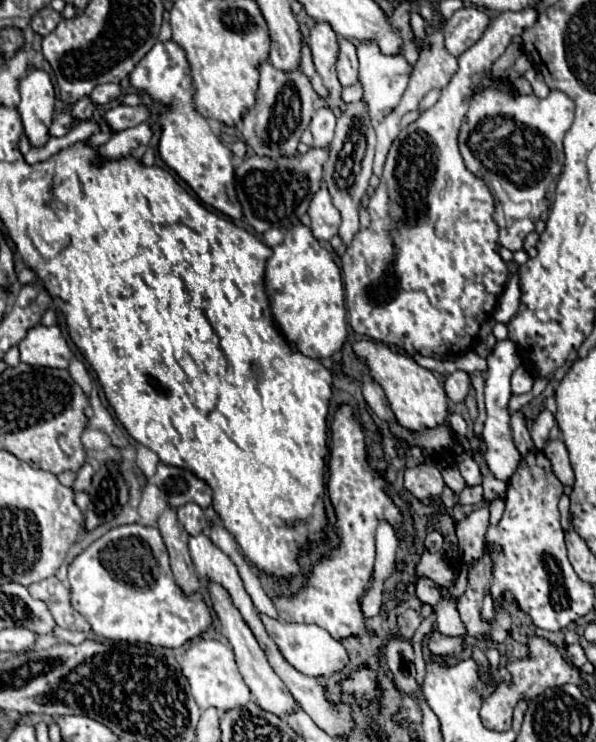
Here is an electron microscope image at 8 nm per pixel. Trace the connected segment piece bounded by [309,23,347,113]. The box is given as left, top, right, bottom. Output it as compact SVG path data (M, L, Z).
M315 23L311 27L309 33L309 47L313 53L313 63L317 73L323 79L323 85L327 89L331 89L329 93L329 105L337 111L337 113L345 113L347 105L341 99L341 85L337 79L337 71L335 71L335 61L337 61L337 33L331 29L331 25L327 23Z

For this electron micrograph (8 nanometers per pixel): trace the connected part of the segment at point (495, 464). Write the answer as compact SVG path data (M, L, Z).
M503 339L503 341L497 341L495 347L491 349L489 357L487 357L487 379L485 379L485 407L487 407L487 421L485 421L485 431L483 431L483 437L485 437L485 443L487 443L487 451L483 455L485 459L485 465L489 467L489 471L501 479L501 481L509 481L511 475L515 473L519 461L521 461L521 455L519 451L515 449L513 441L511 441L511 427L509 427L509 411L507 411L507 403L511 399L511 387L509 387L509 381L511 381L511 375L513 371L521 365L521 359L519 359L519 353L517 353L517 347L513 341L509 339Z

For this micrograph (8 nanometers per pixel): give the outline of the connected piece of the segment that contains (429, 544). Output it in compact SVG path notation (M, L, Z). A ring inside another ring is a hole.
M432 531L424 539L424 547L430 553L436 553L442 549L444 537L438 531Z

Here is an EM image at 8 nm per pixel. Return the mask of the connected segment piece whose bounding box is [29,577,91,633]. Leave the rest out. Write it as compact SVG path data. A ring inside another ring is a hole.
M49 577L29 585L29 593L35 599L41 599L51 609L51 615L55 617L55 623L59 627L85 633L91 631L87 619L81 613L75 613L75 609L71 609L71 589L67 583L61 583L57 577Z

